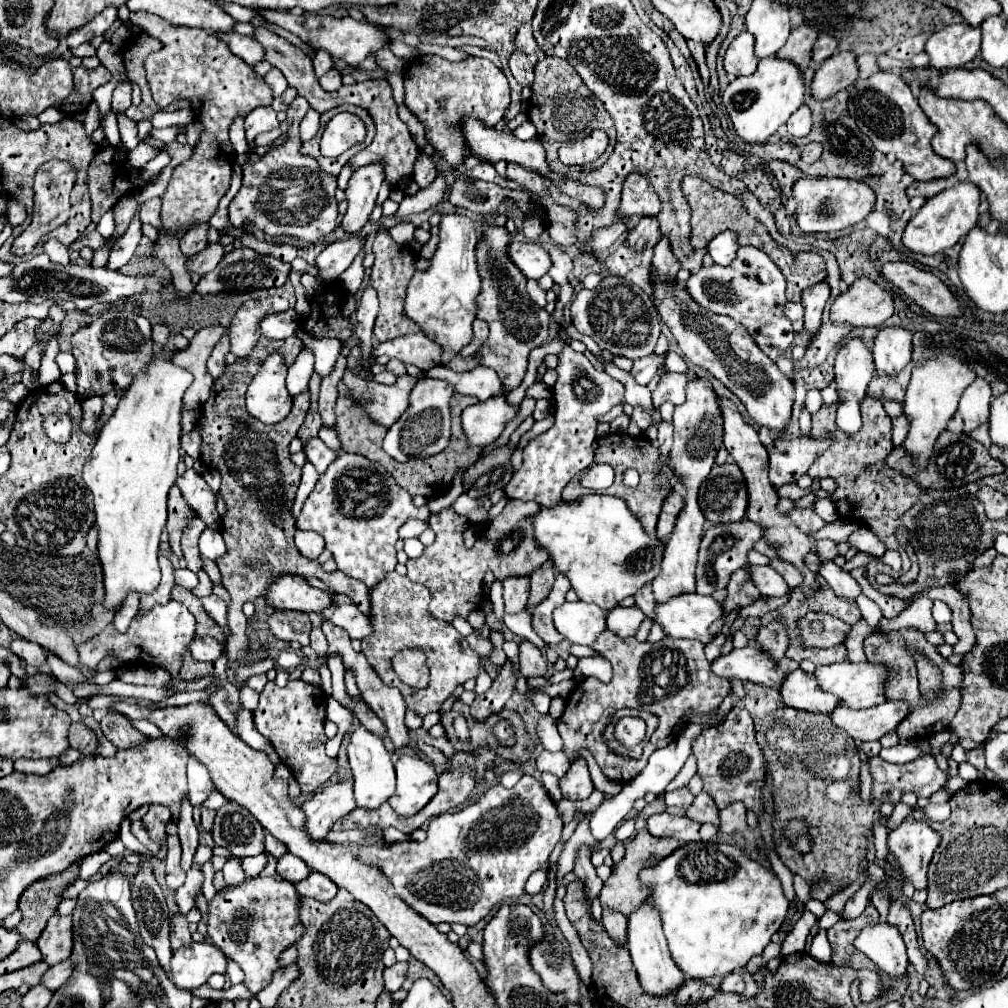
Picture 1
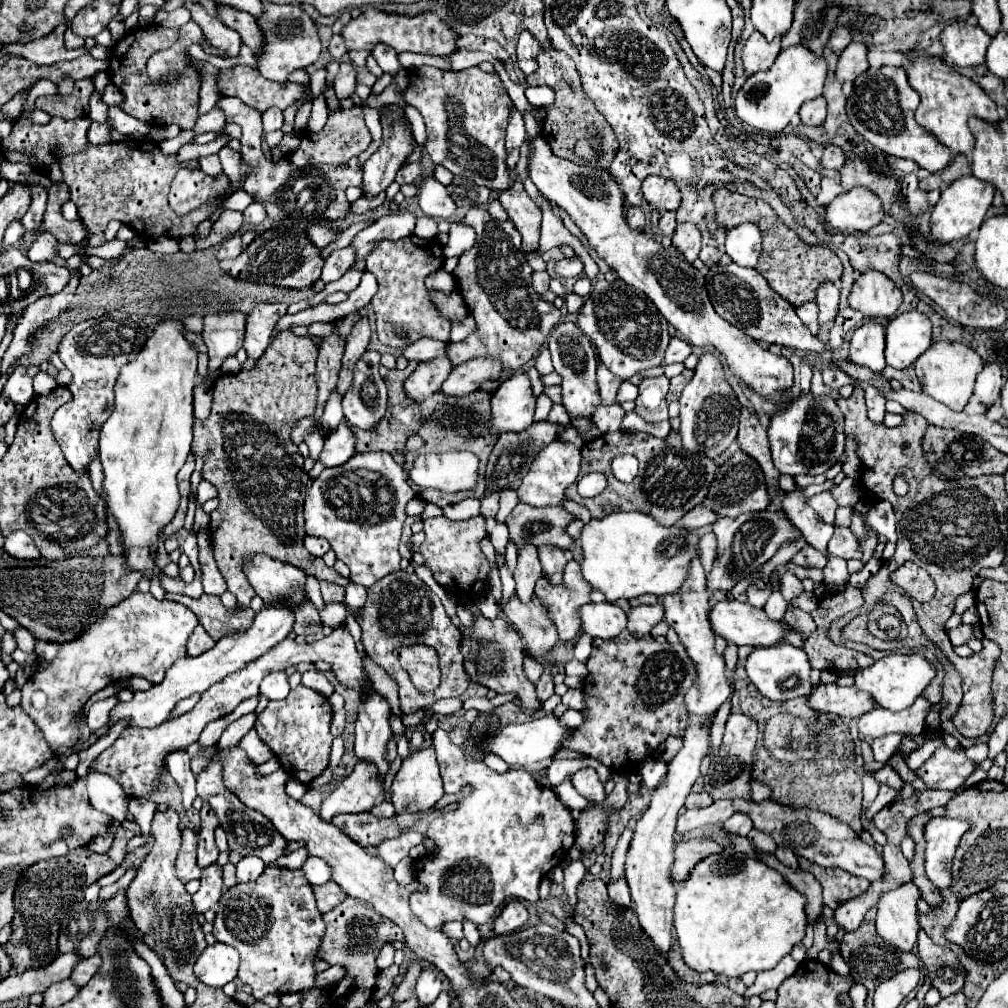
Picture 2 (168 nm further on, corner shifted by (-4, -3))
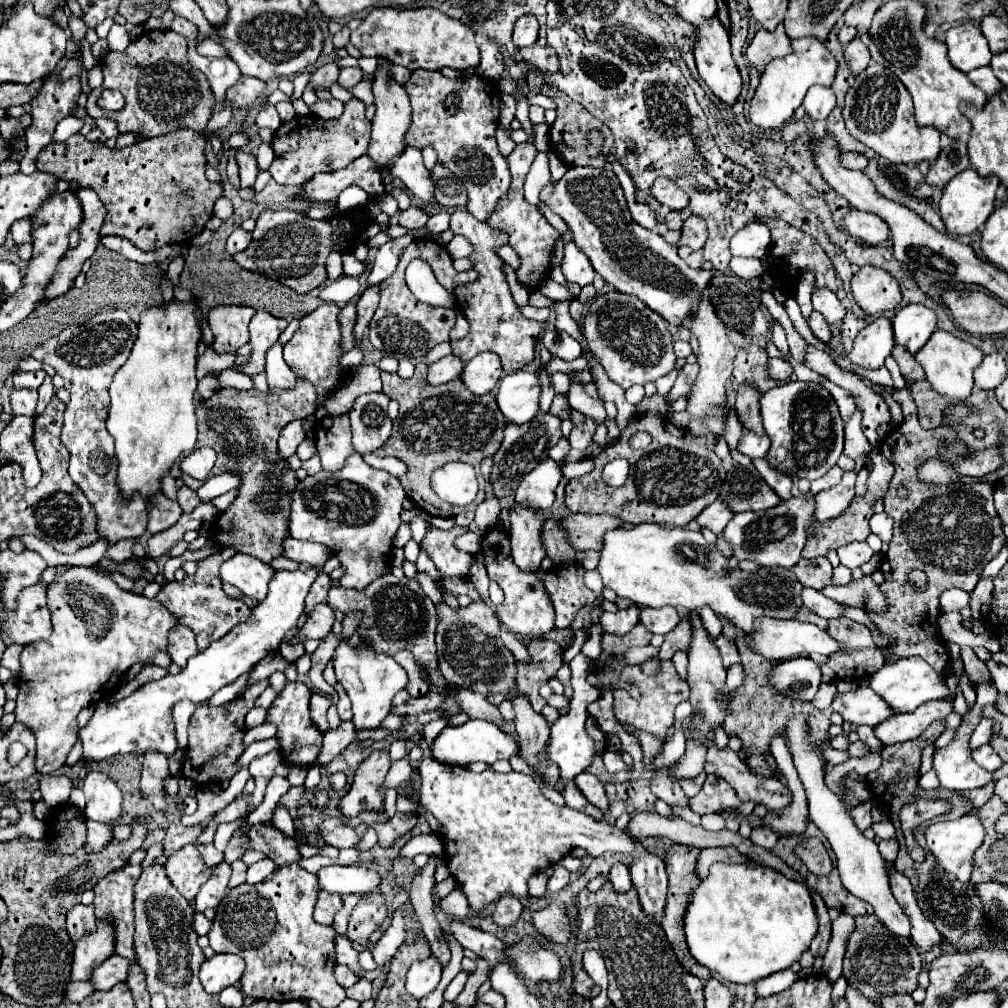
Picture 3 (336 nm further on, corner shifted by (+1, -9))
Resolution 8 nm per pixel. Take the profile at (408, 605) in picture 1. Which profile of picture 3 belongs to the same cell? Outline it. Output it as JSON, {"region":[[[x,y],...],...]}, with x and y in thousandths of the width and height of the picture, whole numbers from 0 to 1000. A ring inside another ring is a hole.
{"region":[[[385,568],[377,574],[373,574],[371,578],[367,578],[361,586],[351,586],[351,584],[333,580],[327,584],[325,598],[335,602],[339,608],[345,608],[349,604],[359,604],[361,614],[359,614],[357,626],[363,626],[363,630],[367,630],[367,634],[371,634],[371,642],[375,642],[375,646],[383,646],[383,650],[391,650],[397,644],[405,644],[413,652],[415,660],[427,662],[427,674],[431,674],[427,688],[423,691],[409,693],[403,686],[397,686],[389,695],[387,707],[415,709],[421,705],[431,705],[435,699],[438,699],[438,695],[442,693],[442,688],[440,688],[442,684],[438,682],[438,678],[442,674],[438,674],[438,670],[435,666],[435,652],[433,652],[433,640],[431,640],[431,626],[435,620],[433,602],[421,590],[421,586],[417,584],[417,580],[411,574],[405,574],[405,572],[395,574]],[[375,592],[377,592],[377,600],[375,600]]]}

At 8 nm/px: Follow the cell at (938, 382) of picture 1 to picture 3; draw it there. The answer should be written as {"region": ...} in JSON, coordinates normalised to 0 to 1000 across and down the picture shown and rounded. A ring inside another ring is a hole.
{"region":[[[929,326],[925,330],[925,334],[921,336],[921,340],[907,352],[909,358],[917,364],[919,368],[919,378],[935,392],[942,394],[944,398],[958,398],[960,392],[964,390],[966,378],[964,378],[964,370],[970,364],[970,360],[974,358],[976,350],[966,344],[960,338],[954,338],[952,334],[937,328],[937,326]]]}

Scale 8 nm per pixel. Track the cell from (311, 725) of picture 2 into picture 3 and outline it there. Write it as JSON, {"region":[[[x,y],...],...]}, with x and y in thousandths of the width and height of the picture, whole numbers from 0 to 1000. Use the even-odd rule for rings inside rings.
{"region":[[[286,676],[282,680],[282,684],[276,688],[276,691],[270,697],[270,701],[266,703],[266,717],[276,719],[276,731],[278,731],[278,737],[280,737],[282,757],[306,761],[306,759],[312,757],[312,753],[317,747],[319,731],[321,729],[319,729],[319,725],[308,713],[308,705],[306,705],[308,689],[310,689],[310,686],[302,678],[298,678],[298,676],[290,676],[288,678]]]}

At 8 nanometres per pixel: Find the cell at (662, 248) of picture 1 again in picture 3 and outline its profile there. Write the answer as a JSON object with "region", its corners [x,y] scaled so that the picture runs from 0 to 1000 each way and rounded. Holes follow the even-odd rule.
{"region":[[[685,213],[685,215],[679,219],[675,243],[683,243],[685,247],[690,249],[690,247],[696,247],[696,245],[698,245],[700,237],[702,237],[702,227],[700,227],[698,215]]]}

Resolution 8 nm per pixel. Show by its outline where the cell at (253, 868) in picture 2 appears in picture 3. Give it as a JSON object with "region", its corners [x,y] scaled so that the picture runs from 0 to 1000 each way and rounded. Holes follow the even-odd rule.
{"region":[[[262,852],[262,854],[256,854],[256,856],[248,858],[248,862],[246,862],[246,876],[252,878],[252,876],[262,874],[266,868],[272,866],[272,862],[274,862],[274,858],[272,858],[270,852]]]}

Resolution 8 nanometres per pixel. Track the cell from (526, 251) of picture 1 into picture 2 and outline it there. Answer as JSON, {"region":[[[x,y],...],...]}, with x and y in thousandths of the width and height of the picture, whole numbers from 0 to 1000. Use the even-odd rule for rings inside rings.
{"region":[[[574,255],[557,257],[551,261],[551,271],[553,275],[574,275],[578,271],[578,261],[574,259]]]}

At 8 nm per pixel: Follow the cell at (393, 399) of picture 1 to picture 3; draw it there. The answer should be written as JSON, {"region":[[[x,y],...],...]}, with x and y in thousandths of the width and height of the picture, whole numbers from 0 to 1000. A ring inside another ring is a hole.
{"region":[[[452,352],[438,354],[435,360],[429,360],[425,366],[425,378],[429,382],[438,382],[442,378],[448,378],[456,374],[460,368],[460,358],[454,356]]]}

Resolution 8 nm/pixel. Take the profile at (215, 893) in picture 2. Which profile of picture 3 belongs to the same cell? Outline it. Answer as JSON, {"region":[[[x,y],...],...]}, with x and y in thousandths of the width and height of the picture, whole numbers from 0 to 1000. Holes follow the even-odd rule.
{"region":[[[220,854],[218,858],[212,860],[208,872],[198,880],[198,886],[194,888],[194,904],[204,904],[206,900],[216,900],[218,894],[224,890],[226,886],[226,874],[230,868],[230,860],[228,856]]]}

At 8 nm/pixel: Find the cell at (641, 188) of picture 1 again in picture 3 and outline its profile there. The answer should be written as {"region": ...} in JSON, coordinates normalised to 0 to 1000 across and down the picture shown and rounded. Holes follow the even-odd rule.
{"region":[[[653,176],[645,188],[645,191],[657,201],[657,203],[663,203],[665,207],[681,207],[683,205],[683,193],[667,180],[667,178],[661,178],[661,176]]]}

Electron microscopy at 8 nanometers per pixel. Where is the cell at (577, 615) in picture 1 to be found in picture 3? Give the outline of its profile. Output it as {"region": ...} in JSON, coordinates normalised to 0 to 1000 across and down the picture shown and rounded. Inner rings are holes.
{"region":[[[633,600],[615,604],[611,608],[597,608],[597,612],[595,612],[595,620],[597,620],[599,628],[607,628],[607,630],[621,630],[633,616],[635,616]]]}

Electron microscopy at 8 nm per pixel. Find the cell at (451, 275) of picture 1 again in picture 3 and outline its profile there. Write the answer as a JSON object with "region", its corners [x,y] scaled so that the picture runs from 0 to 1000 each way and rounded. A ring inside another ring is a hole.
{"region":[[[403,144],[399,154],[391,160],[391,166],[387,170],[391,176],[395,176],[407,193],[417,197],[419,201],[429,199],[429,178],[425,168],[419,160],[419,150],[415,146]]]}

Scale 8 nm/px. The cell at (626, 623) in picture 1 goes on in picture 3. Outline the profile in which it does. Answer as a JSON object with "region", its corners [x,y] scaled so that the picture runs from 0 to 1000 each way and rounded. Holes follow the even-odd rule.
{"region":[[[639,602],[635,608],[635,618],[641,620],[645,628],[661,630],[673,620],[673,616],[675,616],[675,610],[669,602],[655,602],[655,604]]]}

